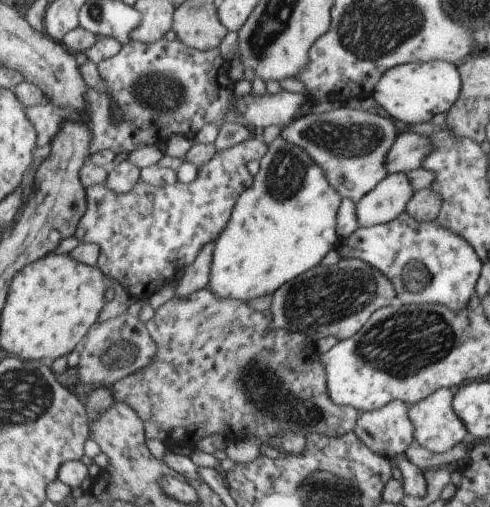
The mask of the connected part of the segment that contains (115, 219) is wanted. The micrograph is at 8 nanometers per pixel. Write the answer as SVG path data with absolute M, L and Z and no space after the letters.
M262 136L232 145L230 150L218 150L211 160L198 169L196 180L190 183L174 182L171 185L152 187L151 183L140 180L128 194L116 194L104 185L88 187L88 208L73 236L79 243L93 243L99 247L97 266L104 274L113 278L136 300L145 300L160 294L164 286L181 278L181 271L191 266L209 243L214 243L226 229L239 198L251 189L255 178L247 170L247 162L260 161L268 152L269 145Z

